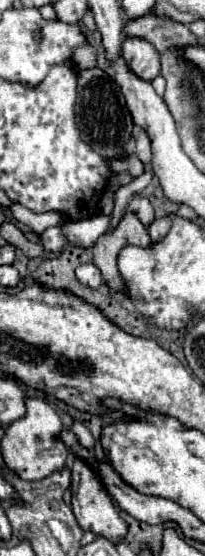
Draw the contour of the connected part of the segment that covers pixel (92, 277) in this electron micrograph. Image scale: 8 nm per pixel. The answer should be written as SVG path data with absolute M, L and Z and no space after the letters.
M81 264L77 270L75 270L75 276L77 280L83 284L83 286L89 286L89 288L99 288L101 286L101 272L97 266L93 264Z

